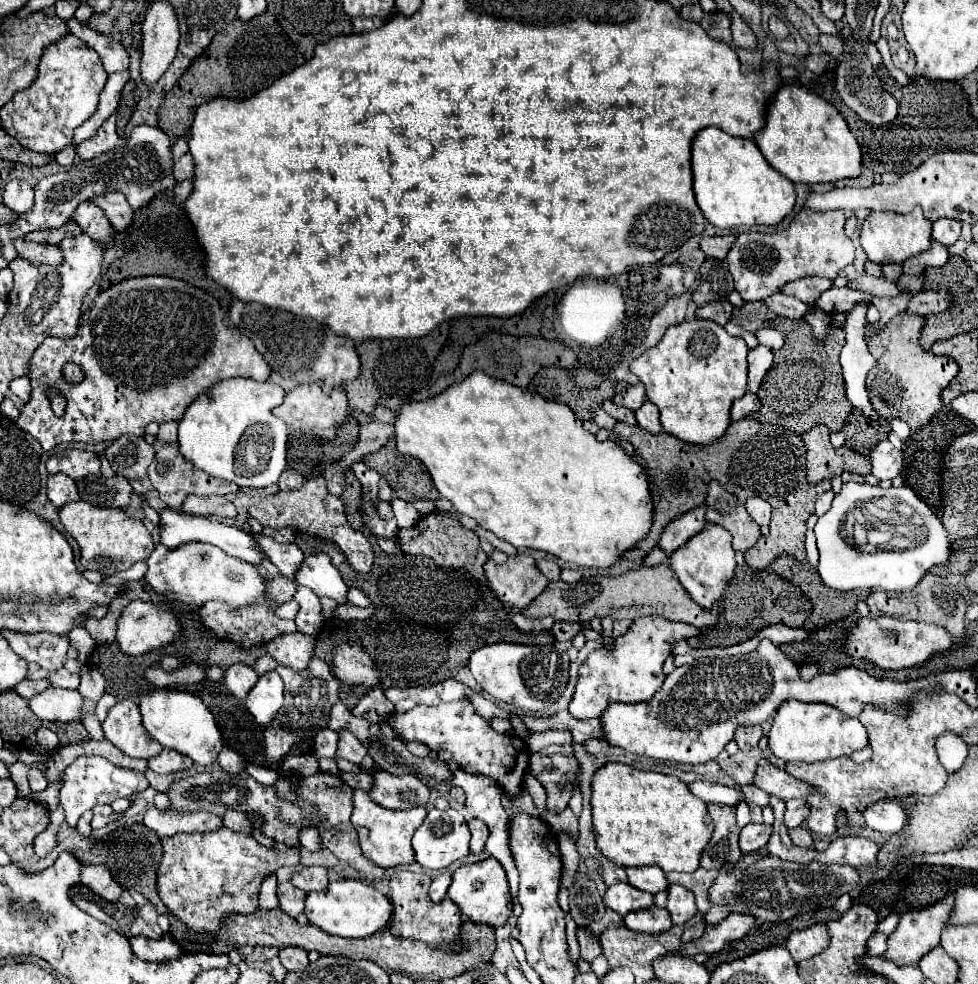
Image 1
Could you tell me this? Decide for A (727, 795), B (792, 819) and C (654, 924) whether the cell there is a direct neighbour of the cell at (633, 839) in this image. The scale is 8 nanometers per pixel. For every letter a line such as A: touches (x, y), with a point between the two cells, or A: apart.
A: touches (694, 794)
B: apart
C: apart

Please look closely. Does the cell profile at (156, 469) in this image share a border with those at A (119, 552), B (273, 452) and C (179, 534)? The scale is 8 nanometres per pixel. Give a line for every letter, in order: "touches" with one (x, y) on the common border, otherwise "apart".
A: apart
B: touches (205, 471)
C: touches (173, 508)

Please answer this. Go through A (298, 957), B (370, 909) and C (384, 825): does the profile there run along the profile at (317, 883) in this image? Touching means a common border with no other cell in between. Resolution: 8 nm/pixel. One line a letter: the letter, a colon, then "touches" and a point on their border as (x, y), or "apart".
A: apart
B: touches (318, 891)
C: apart

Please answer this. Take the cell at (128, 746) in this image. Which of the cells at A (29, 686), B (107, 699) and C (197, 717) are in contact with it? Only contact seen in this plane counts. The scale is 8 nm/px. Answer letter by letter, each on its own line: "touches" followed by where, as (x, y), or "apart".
A: apart
B: touches (108, 710)
C: touches (146, 728)

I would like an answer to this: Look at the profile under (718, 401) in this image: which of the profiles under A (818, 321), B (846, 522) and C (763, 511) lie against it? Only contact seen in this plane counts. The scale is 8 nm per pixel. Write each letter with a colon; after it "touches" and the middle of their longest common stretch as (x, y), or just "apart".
A: apart
B: apart
C: apart

